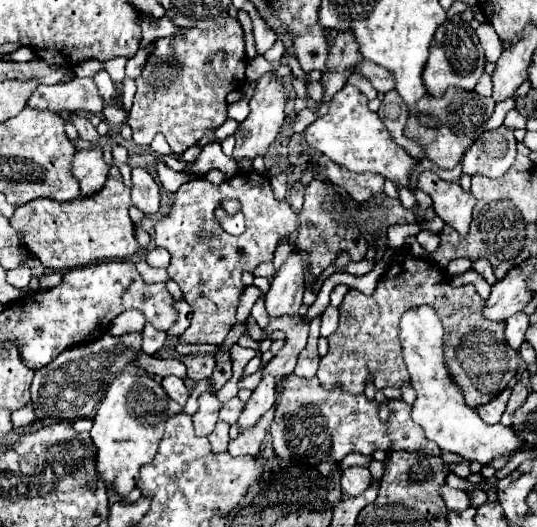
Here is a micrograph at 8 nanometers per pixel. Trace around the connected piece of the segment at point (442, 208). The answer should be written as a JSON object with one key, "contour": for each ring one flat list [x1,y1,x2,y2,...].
{"contour":[[424,170,418,176,418,188,434,202,434,212,450,224,458,234,468,234,472,222,472,208,476,204,470,192,464,192,458,182,442,180,434,170]]}

